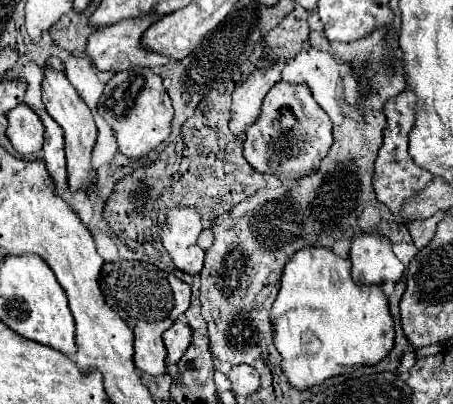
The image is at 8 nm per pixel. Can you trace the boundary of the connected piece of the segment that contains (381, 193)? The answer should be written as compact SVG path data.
M403 90L401 94L393 96L385 104L385 116L387 116L387 128L383 132L383 146L379 148L379 156L375 160L375 174L373 174L373 188L377 194L377 200L383 202L397 220L403 220L401 208L405 208L405 200L413 196L413 192L421 192L429 180L433 180L431 172L425 172L419 168L407 152L409 146L409 132L415 124L415 92L413 90Z

